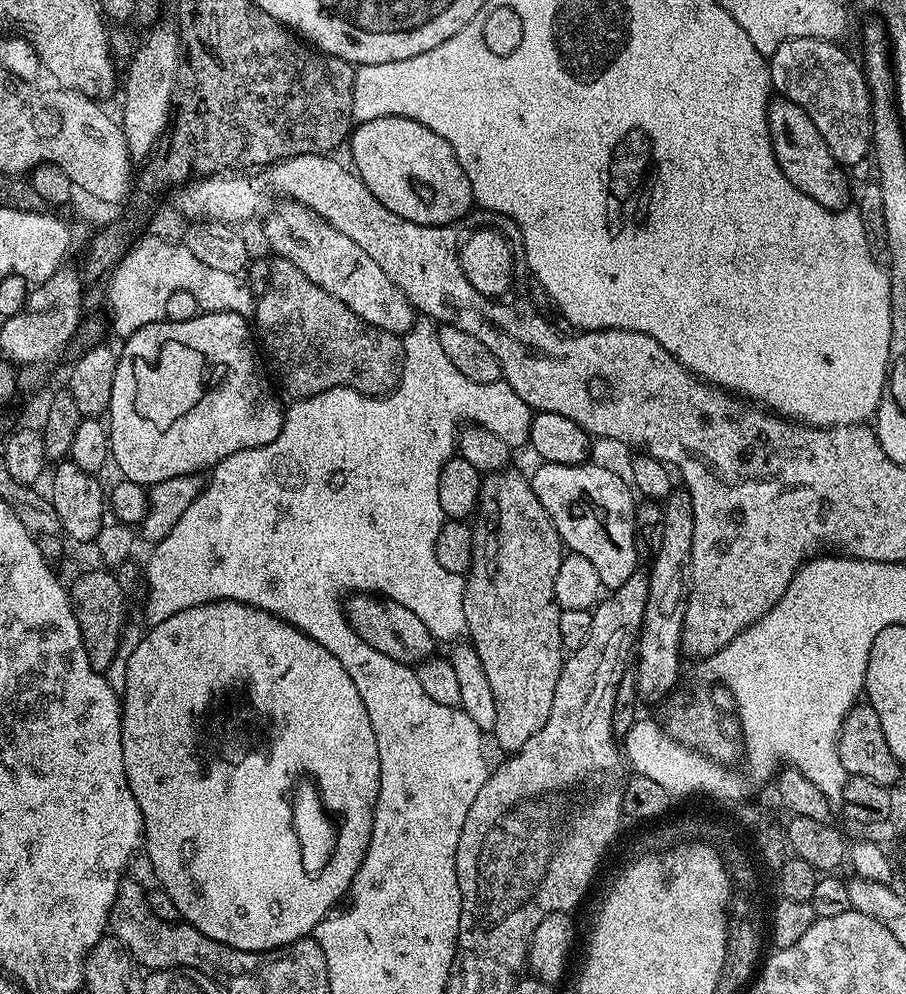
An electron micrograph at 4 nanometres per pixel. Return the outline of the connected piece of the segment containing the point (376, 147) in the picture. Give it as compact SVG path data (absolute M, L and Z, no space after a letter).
M380 117L373 121L357 123L350 133L352 144L352 164L360 181L394 214L404 220L425 224L428 227L442 227L444 224L455 224L462 221L468 212L468 204L460 200L456 204L456 174L461 171L461 162L445 138L434 130L422 126L417 120L404 117Z

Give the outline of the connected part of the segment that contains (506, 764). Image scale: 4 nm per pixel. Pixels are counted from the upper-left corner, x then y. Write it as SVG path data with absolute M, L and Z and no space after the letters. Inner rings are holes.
M638 570L622 586L611 589L591 609L592 621L590 622L590 638L578 646L578 650L571 653L565 659L558 686L554 690L556 706L553 708L552 718L549 720L548 727L543 732L534 734L526 746L522 746L516 752L511 753L504 761L489 774L483 777L482 783L477 790L477 797L467 811L466 822L463 823L462 834L459 835L457 850L457 882L460 891L460 921L458 928L500 928L500 934L506 934L506 948L522 948L524 942L531 942L534 938L534 930L538 930L538 922L546 918L552 912L567 912L568 905L580 896L583 891L588 891L585 884L594 884L596 877L596 867L602 864L606 853L613 847L614 841L621 835L620 818L625 815L623 810L623 794L626 781L626 760L622 755L621 745L618 743L618 736L612 733L612 721L614 721L614 702L616 687L623 676L625 669L629 667L628 651L634 648L634 637L643 622L643 612L646 610L648 594L647 575Z

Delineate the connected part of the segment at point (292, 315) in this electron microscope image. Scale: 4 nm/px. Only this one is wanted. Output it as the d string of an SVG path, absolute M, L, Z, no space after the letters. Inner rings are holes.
M273 259L272 273L262 295L257 299L254 309L254 328L279 387L289 387L288 392L292 398L322 394L331 388L353 388L363 396L386 396L398 386L404 369L403 339L377 328L374 323L338 302L335 291L310 282L310 278L306 278L306 274L298 270L298 266L294 266L289 260Z

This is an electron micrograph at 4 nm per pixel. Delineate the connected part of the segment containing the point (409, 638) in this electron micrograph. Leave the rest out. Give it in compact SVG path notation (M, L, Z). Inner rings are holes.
M352 594L346 603L352 607L348 617L348 624L370 648L382 654L389 655L396 662L415 666L421 664L437 651L438 641L432 636L425 623L411 610L406 610L398 602L385 599L383 596L368 594Z

